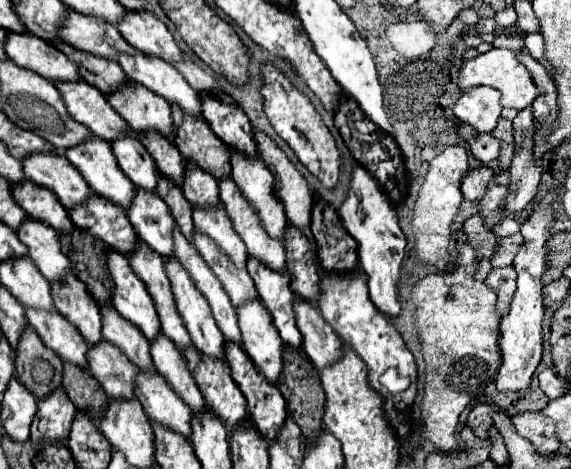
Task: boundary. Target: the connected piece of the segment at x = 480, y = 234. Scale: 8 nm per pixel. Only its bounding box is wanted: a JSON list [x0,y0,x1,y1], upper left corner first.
[462,215,498,281]

